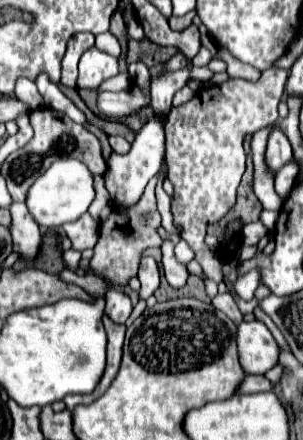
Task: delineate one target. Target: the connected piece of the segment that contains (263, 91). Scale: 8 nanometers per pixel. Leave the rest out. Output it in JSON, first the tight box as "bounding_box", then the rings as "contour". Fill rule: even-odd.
{"bounding_box":[166,67,286,283],"contour":[[[272,67],[256,83],[230,79],[220,85],[210,85],[196,91],[188,103],[172,107],[166,119],[166,167],[168,179],[174,185],[174,225],[180,229],[180,237],[192,237],[198,263],[216,283],[222,281],[220,261],[214,259],[204,241],[206,227],[218,223],[236,203],[236,189],[246,169],[244,138],[278,121],[278,103],[286,79],[286,69]]]}

